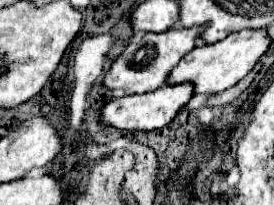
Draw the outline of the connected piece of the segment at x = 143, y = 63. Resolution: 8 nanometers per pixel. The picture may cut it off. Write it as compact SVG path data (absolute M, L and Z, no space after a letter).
M169 29L165 33L141 33L141 35L133 35L129 39L129 45L125 45L123 53L111 63L109 71L103 77L103 87L107 87L109 91L117 91L123 89L127 95L135 95L135 93L147 93L153 89L159 89L161 85L165 85L165 75L169 75L171 67L179 63L179 59L189 53L195 45L199 45L199 33L197 29Z

